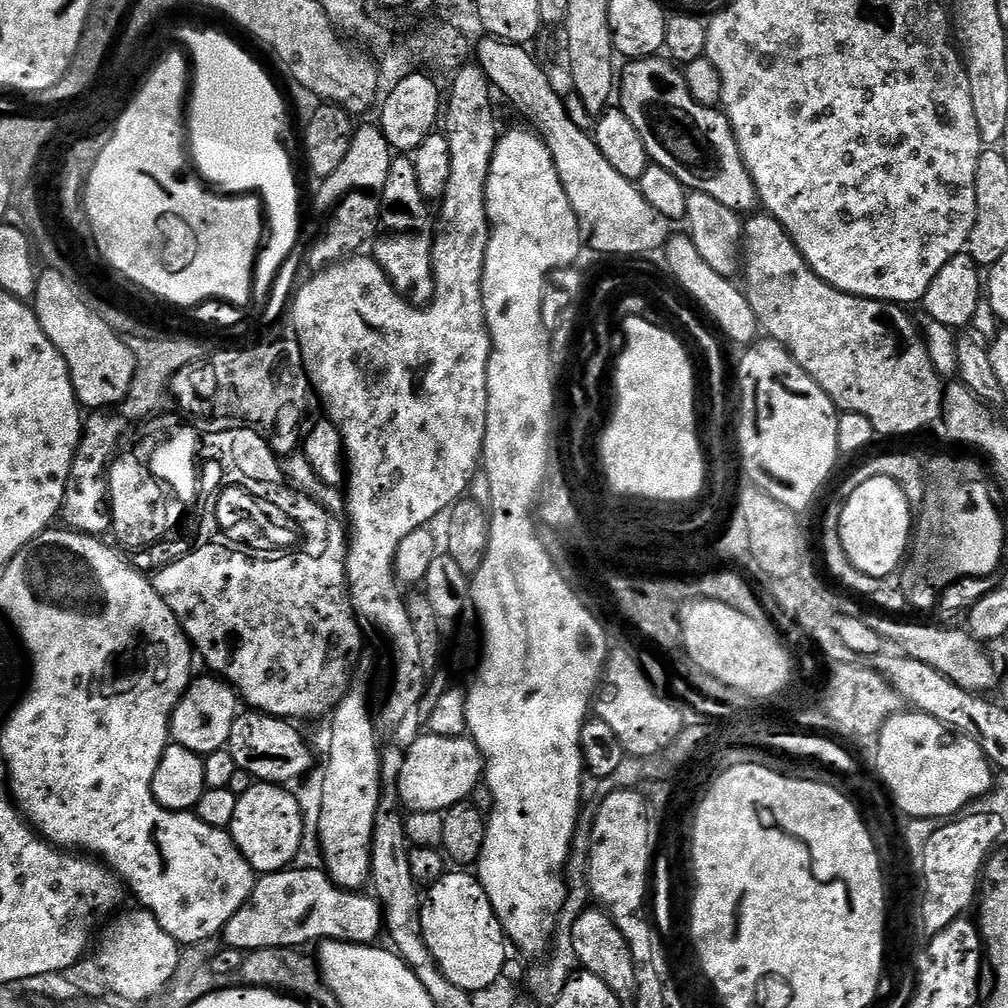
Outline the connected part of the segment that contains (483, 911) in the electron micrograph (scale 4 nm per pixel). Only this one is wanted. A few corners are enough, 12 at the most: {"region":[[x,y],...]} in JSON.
{"region":[[475,875],[423,897],[434,962],[466,993],[502,976],[504,928]]}

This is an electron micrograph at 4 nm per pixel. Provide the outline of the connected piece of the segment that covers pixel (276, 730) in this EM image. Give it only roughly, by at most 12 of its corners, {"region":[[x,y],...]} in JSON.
{"region":[[244,710],[226,749],[253,781],[288,786],[312,754],[293,721]]}

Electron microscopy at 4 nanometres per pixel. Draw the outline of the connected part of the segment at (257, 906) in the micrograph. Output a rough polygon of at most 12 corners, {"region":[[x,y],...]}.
{"region":[[328,873],[261,875],[222,940],[247,954],[372,944],[380,901]]}

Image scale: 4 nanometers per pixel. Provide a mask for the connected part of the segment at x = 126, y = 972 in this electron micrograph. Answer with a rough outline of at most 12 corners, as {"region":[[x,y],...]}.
{"region":[[147,909],[99,933],[113,997],[168,988],[182,948]]}

